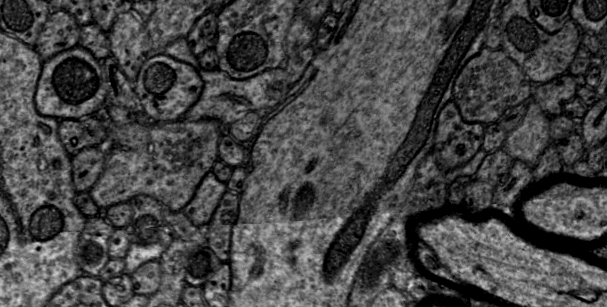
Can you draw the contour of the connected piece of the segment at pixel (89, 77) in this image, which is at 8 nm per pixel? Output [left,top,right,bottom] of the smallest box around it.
[34,46,106,120]

